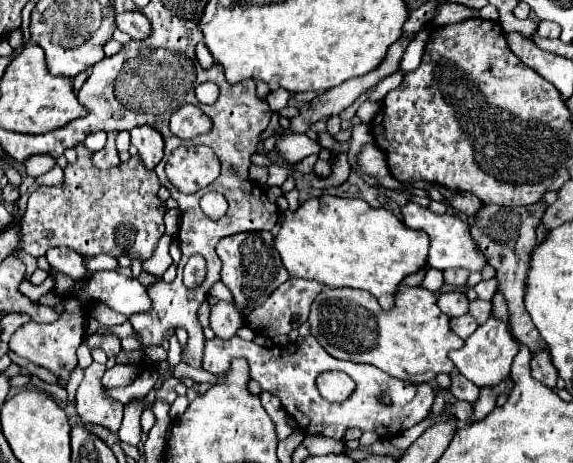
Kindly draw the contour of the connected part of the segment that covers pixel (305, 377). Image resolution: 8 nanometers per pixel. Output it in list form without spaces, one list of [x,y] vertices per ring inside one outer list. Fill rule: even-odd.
[[[308,335],[302,345],[290,343],[288,347],[258,347],[252,341],[244,341],[240,337],[232,339],[206,339],[204,343],[204,357],[202,357],[202,369],[220,375],[228,371],[230,359],[244,357],[250,365],[250,377],[260,383],[262,391],[270,391],[276,395],[290,417],[296,419],[298,427],[302,427],[304,435],[320,435],[320,437],[332,437],[342,439],[346,429],[356,427],[360,431],[374,431],[380,437],[394,437],[400,431],[406,431],[426,419],[430,415],[432,403],[434,403],[434,389],[428,383],[410,385],[402,383],[384,371],[378,371],[374,365],[362,365],[362,363],[350,363],[350,361],[338,361],[332,355],[328,355],[312,335]],[[338,369],[348,373],[356,381],[354,393],[342,401],[342,403],[328,403],[320,397],[316,389],[316,377],[320,371]],[[380,393],[388,393],[392,403],[380,405],[376,397]]]

